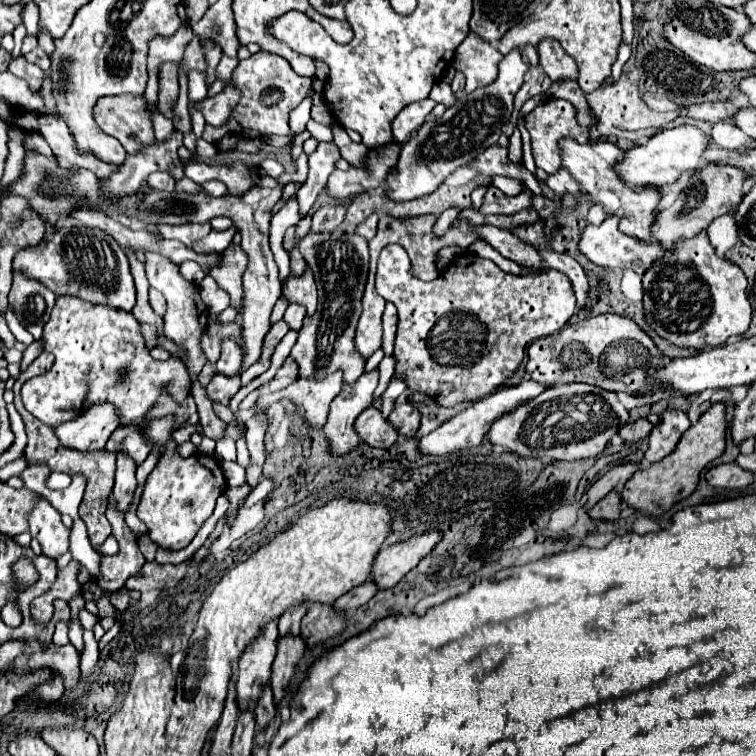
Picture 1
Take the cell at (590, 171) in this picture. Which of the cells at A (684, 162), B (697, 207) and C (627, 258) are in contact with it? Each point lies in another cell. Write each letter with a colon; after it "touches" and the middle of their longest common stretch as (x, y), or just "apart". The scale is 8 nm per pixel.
A: touches (630, 183)
B: touches (653, 234)
C: touches (630, 235)

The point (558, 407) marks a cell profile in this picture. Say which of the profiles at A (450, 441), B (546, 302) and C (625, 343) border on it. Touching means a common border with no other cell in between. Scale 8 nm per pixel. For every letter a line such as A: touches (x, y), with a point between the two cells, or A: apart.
A: touches (510, 411)
B: apart
C: touches (584, 382)

